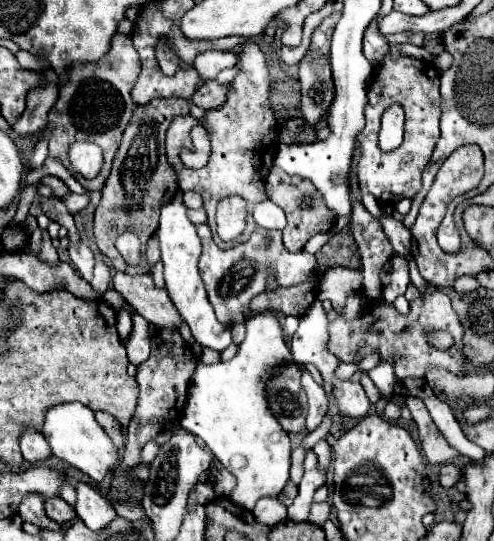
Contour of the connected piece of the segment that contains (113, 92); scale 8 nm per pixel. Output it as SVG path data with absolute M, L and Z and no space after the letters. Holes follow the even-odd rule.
M116 33L112 39L112 49L104 55L104 59L96 63L80 63L80 65L76 63L74 67L70 67L68 83L62 85L60 97L54 109L50 111L48 121L54 123L54 133L48 141L50 157L62 161L64 167L82 183L86 191L100 191L106 183L106 175L110 173L112 159L122 139L122 131L128 125L134 111L134 101L130 99L130 91L138 75L140 75L140 57L132 45L132 37L124 33ZM74 141L92 141L102 147L104 163L100 173L94 179L86 179L72 169L68 159L68 149Z

